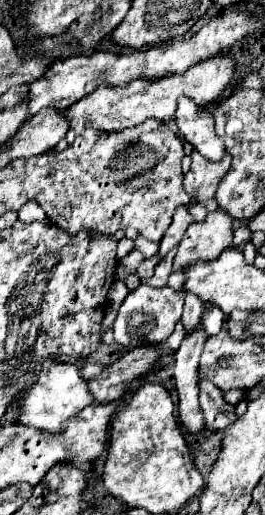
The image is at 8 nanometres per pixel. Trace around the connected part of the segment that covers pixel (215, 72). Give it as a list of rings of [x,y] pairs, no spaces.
[[[227,54],[227,56],[207,58],[203,62],[193,64],[183,74],[175,74],[175,76],[167,76],[167,78],[159,78],[159,80],[137,78],[137,80],[131,80],[127,86],[101,84],[101,88],[97,88],[95,92],[85,96],[85,100],[79,100],[77,104],[73,104],[65,110],[65,118],[71,122],[71,126],[69,126],[67,136],[55,148],[69,146],[87,128],[113,132],[113,130],[139,126],[149,118],[171,120],[173,112],[177,112],[179,96],[187,96],[195,104],[207,106],[209,102],[219,100],[223,96],[223,92],[233,84],[233,74],[235,74],[235,60],[233,60],[233,54]]]

